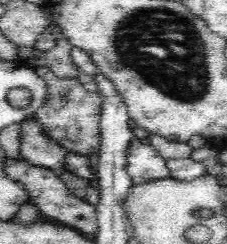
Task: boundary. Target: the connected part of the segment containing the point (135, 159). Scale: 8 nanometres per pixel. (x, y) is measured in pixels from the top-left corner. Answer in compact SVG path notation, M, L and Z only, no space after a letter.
M141 139L131 141L126 160L125 168L134 186L170 177L165 158Z

